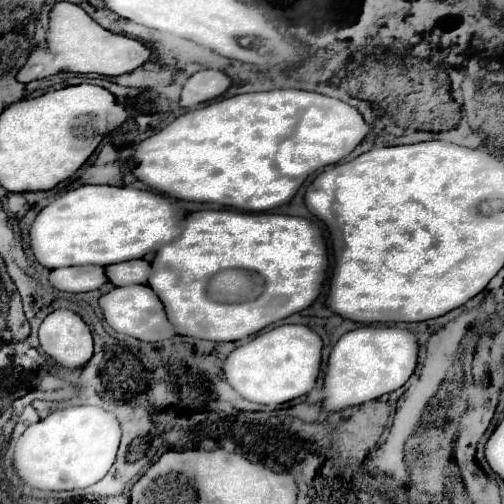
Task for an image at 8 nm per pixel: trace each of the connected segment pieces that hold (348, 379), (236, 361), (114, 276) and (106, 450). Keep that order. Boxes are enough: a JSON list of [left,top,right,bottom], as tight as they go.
[[322,325,418,411],[224,325,322,405],[106,259,152,287],[14,405,122,491]]

